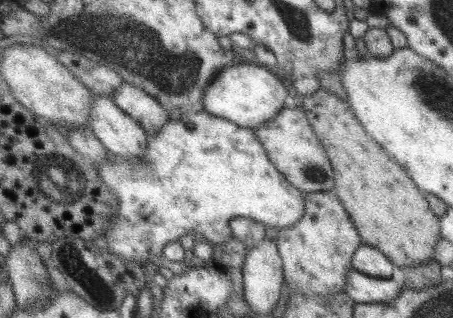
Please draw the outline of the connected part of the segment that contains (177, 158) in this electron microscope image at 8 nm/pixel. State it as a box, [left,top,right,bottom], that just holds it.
[95,111,304,268]

